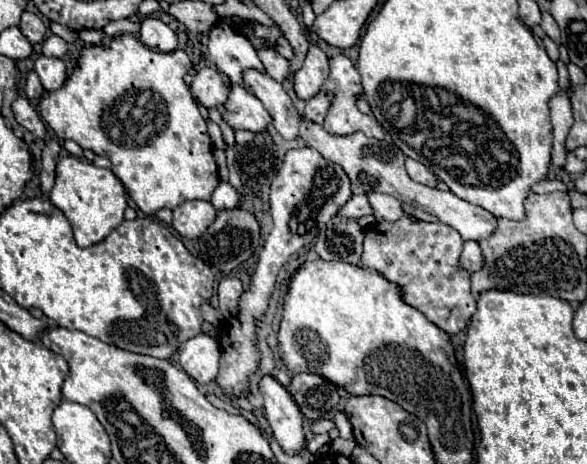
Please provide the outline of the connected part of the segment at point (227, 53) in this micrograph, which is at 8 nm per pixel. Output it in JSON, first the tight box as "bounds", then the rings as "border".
{"bounds":[208,23,264,85],"border":[[[226,23],[216,25],[210,31],[208,49],[210,49],[212,61],[218,65],[222,73],[230,77],[232,83],[242,85],[242,69],[252,67],[252,69],[264,71],[254,45]]]}

